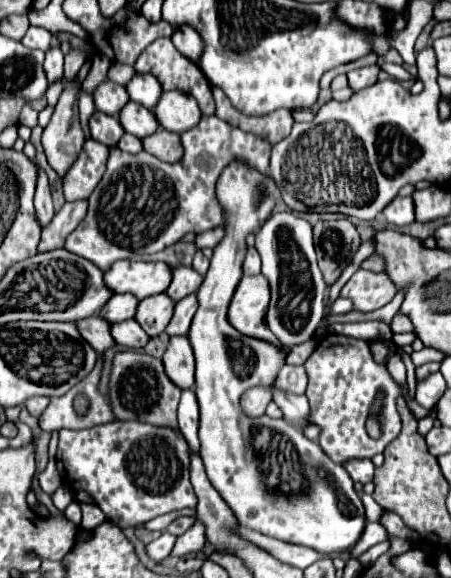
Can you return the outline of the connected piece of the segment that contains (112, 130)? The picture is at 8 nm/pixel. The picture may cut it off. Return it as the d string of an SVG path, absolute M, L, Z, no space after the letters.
M94 112L94 114L90 116L88 126L90 126L90 136L92 136L92 140L96 140L96 142L100 142L100 144L104 144L104 146L108 146L108 148L116 146L116 144L118 144L118 138L120 138L122 132L124 132L124 128L120 126L118 118L108 116L108 114L104 114L104 112Z

